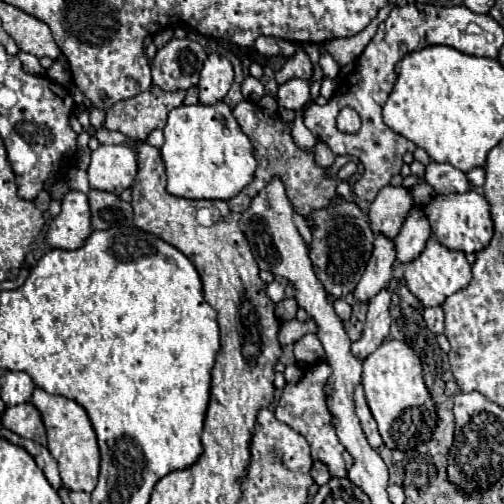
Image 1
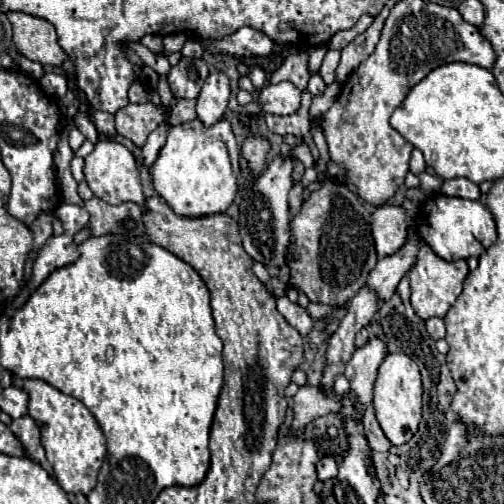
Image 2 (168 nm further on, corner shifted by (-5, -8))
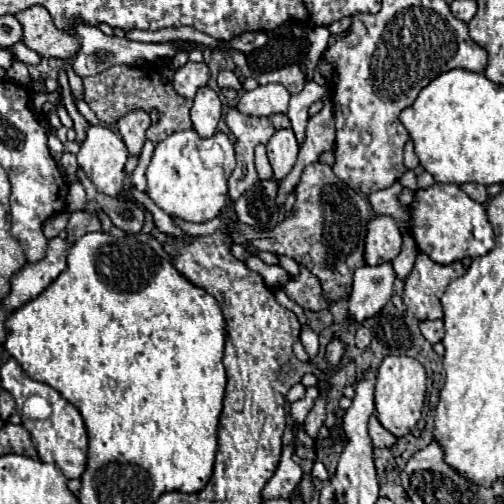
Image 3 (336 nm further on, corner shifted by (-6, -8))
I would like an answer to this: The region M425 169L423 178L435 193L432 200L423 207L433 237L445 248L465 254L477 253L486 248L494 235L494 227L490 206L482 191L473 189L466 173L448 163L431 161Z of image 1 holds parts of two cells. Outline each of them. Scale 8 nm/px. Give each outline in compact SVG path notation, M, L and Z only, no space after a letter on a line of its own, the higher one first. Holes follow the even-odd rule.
M431 161L425 169L423 178L433 188L435 195L464 193L472 188L468 183L466 173L448 163Z
M471 188L468 192L438 194L423 207L433 237L445 248L470 254L480 252L490 243L494 235L490 206L482 191Z

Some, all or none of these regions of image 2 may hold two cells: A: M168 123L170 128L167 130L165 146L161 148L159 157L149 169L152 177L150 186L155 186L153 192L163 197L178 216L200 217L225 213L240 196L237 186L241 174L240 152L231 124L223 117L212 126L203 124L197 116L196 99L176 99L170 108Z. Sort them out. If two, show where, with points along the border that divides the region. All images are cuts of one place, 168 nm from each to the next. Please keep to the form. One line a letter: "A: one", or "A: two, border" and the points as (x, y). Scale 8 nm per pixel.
A: two, border (197, 119), (190, 119), (170, 125)

